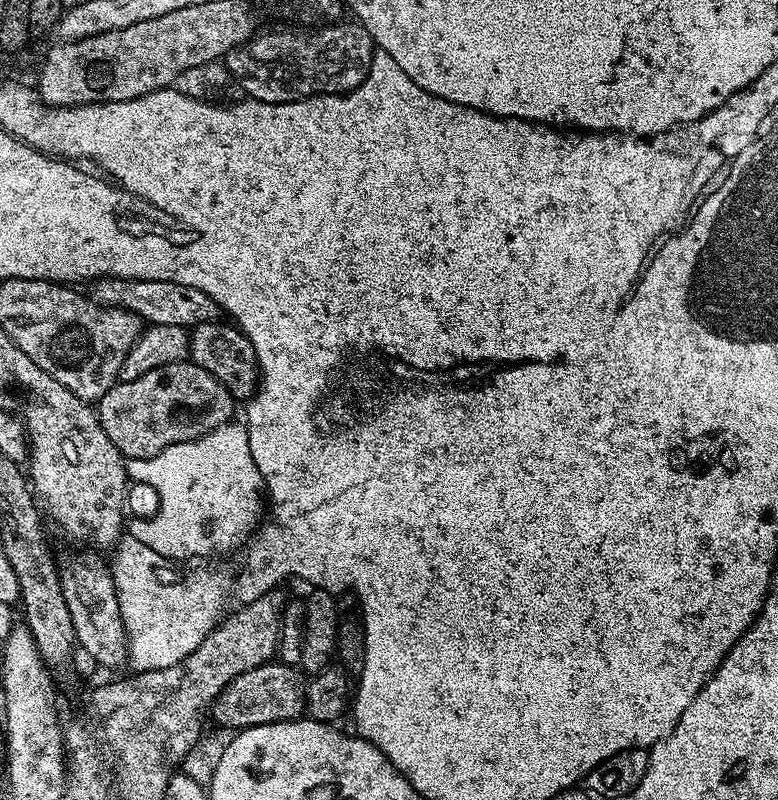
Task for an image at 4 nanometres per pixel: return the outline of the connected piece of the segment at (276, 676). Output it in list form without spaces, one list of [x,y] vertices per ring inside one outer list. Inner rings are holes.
[[[269,662],[246,670],[230,682],[210,709],[210,716],[224,728],[239,730],[274,722],[299,720],[306,712],[306,680],[299,667]]]

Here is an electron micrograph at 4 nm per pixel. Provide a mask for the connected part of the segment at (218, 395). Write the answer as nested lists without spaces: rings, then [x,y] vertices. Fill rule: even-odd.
[[[187,359],[142,374],[142,378],[120,380],[98,401],[102,430],[116,449],[133,461],[157,456],[163,448],[195,440],[233,419],[234,397],[202,366]]]

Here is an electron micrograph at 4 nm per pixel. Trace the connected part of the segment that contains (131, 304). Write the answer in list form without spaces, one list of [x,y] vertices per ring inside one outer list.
[[[105,276],[91,285],[91,299],[106,308],[122,308],[133,312],[149,325],[176,324],[188,330],[197,324],[217,319],[218,305],[201,288],[180,284],[177,280],[135,280],[122,276]]]

